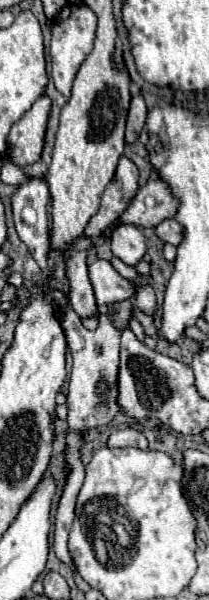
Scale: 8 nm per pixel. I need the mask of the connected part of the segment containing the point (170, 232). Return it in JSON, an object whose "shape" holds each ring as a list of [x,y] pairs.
{"shape":[[[167,218],[163,220],[157,228],[155,228],[157,236],[163,240],[163,242],[169,242],[173,246],[179,246],[183,242],[183,226],[175,220],[175,218]]]}

